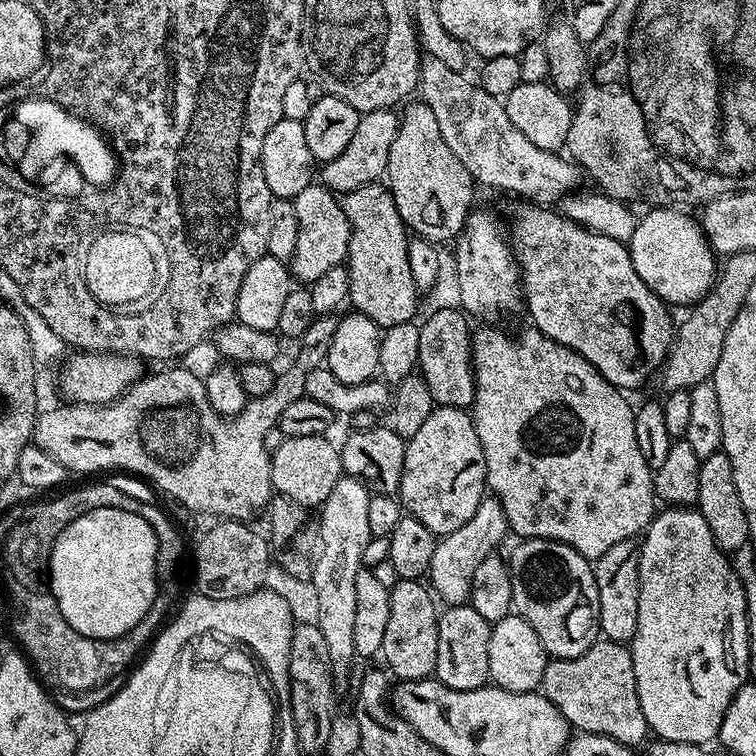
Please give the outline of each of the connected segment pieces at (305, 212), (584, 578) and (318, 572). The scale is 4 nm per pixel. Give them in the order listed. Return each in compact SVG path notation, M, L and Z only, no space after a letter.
M319 182L308 183L291 201L294 214L298 214L298 246L294 246L290 272L301 285L310 286L318 277L326 274L326 270L347 261L352 227L337 193Z
M524 538L507 557L512 607L538 634L549 657L578 658L600 636L598 586L593 565L582 554L557 540Z
M341 475L338 486L330 490L330 498L318 512L318 547L312 566L310 585L316 591L314 623L326 638L332 663L332 681L337 689L348 684L347 664L354 660L354 582L362 570L364 551L373 543L370 534L370 489L352 476Z

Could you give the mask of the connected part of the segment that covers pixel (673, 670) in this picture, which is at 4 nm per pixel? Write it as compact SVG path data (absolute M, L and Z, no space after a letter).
M668 506L657 511L638 547L638 630L630 641L630 651L642 714L661 740L711 745L711 740L713 743L719 737L722 718L734 694L750 676L744 587L733 561L714 542L706 518L695 507Z

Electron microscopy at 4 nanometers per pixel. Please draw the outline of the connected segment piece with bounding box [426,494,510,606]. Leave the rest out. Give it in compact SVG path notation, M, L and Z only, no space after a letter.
M485 495L478 510L474 510L474 518L470 518L470 522L466 522L466 526L458 526L458 530L454 530L454 534L437 539L434 558L430 558L426 577L431 591L441 601L444 599L443 603L448 606L469 603L474 582L474 570L478 570L478 566L482 566L484 559L499 549L496 547L503 542L504 535L509 535L509 532L508 519L502 506L496 501L495 496Z

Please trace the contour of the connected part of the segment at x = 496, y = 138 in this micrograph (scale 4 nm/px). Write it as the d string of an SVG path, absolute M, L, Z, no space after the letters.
M425 55L420 61L419 99L434 110L438 130L442 130L446 146L454 150L454 158L466 166L477 185L513 192L521 196L521 201L537 206L552 206L555 200L556 203L563 201L577 187L575 184L580 176L582 180L581 169L563 155L534 146L534 142L510 122L503 99L486 94L479 83L472 81L471 84L466 77L464 72L450 70L445 63L430 55Z

